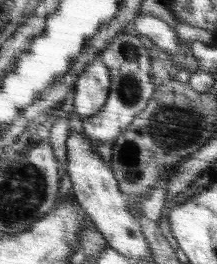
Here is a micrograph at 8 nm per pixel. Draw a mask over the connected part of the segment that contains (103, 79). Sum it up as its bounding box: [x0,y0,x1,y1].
[71,59,110,119]

